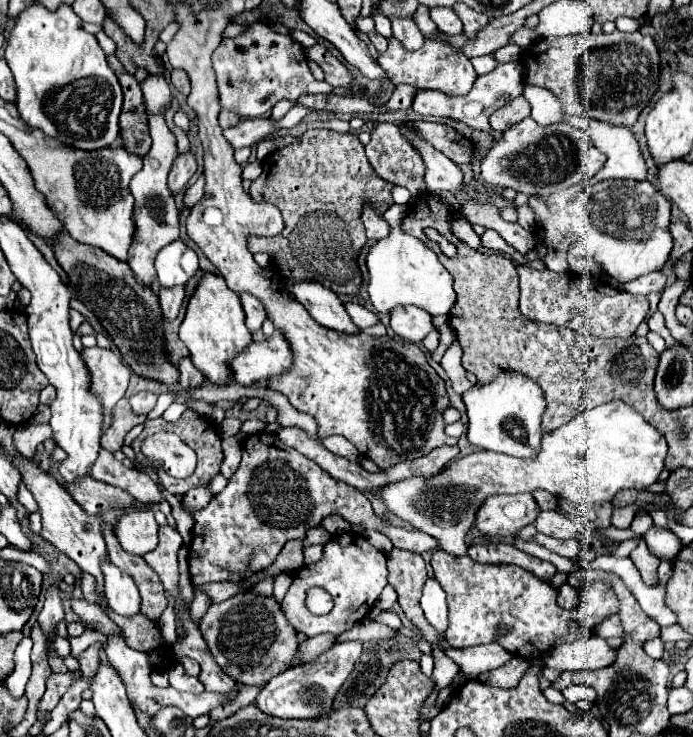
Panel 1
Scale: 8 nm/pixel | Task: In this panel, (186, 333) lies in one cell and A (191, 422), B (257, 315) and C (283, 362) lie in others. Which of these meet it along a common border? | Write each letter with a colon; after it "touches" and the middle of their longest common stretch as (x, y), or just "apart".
A: apart
B: touches (244, 315)
C: touches (233, 357)

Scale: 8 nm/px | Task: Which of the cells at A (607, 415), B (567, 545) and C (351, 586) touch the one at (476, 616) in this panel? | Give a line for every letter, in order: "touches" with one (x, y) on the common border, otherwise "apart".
A: touches (451, 554)
B: apart
C: apart

